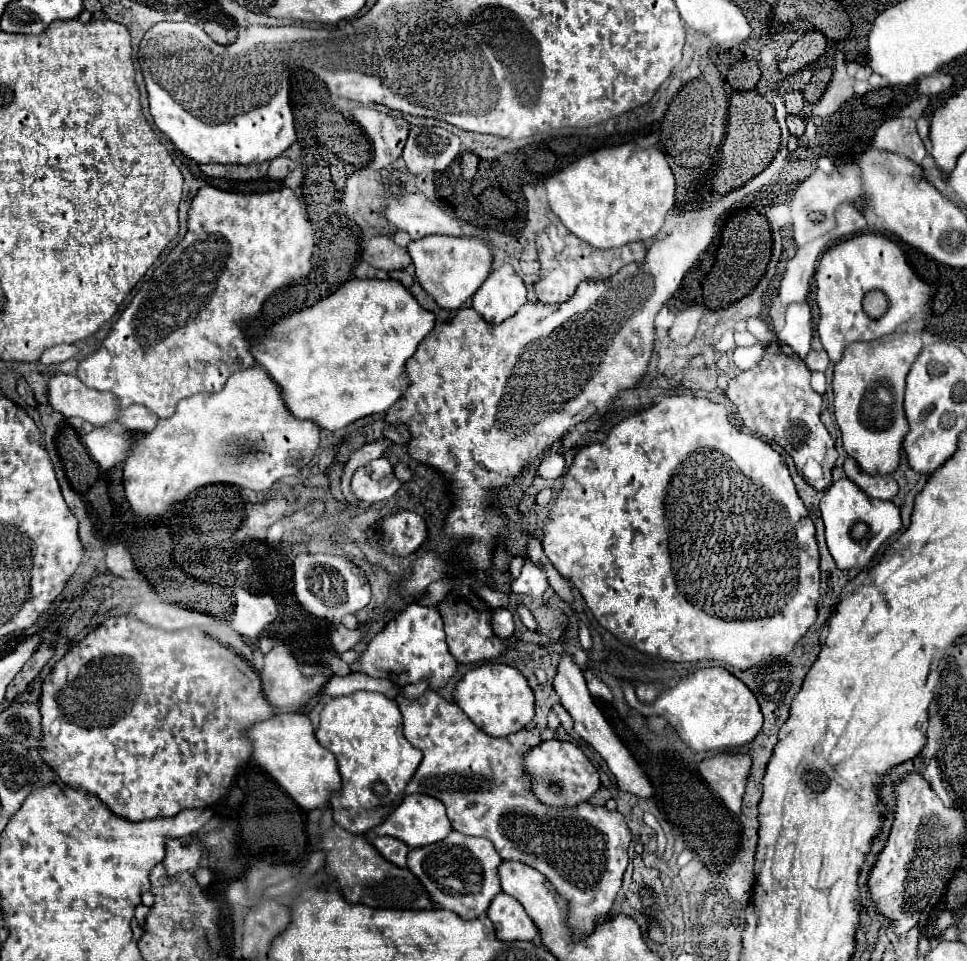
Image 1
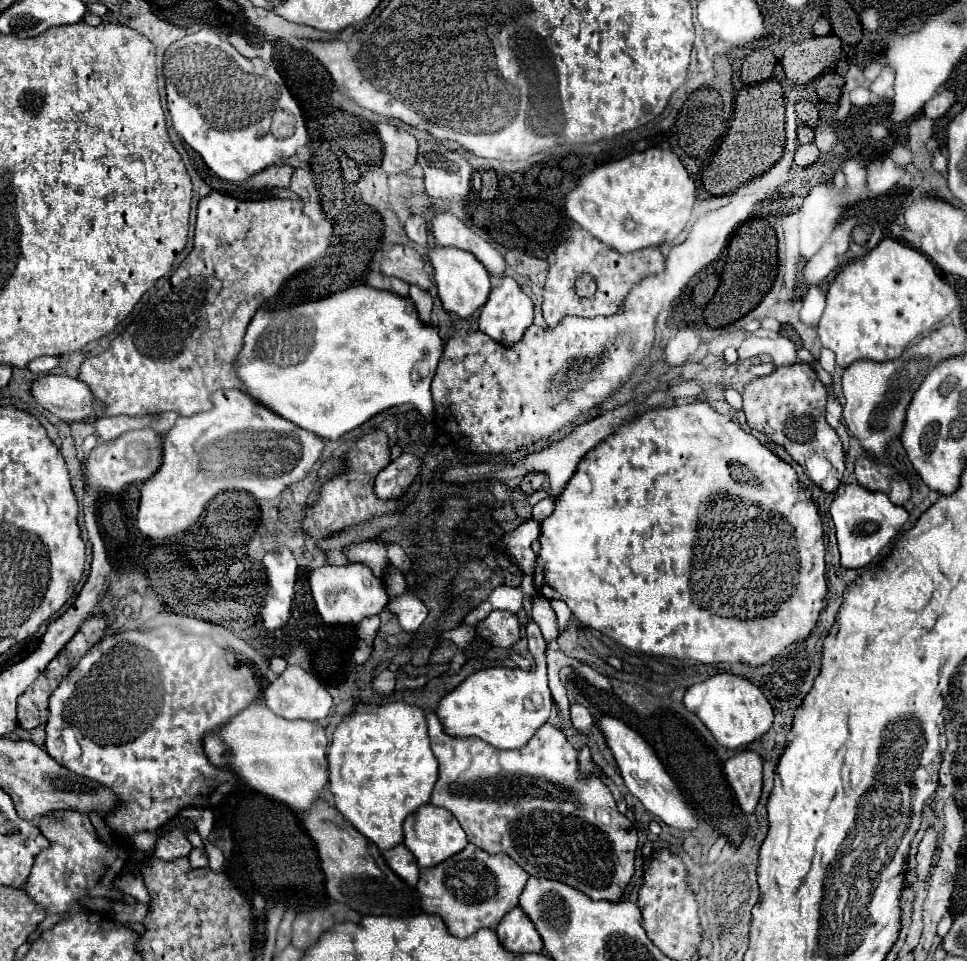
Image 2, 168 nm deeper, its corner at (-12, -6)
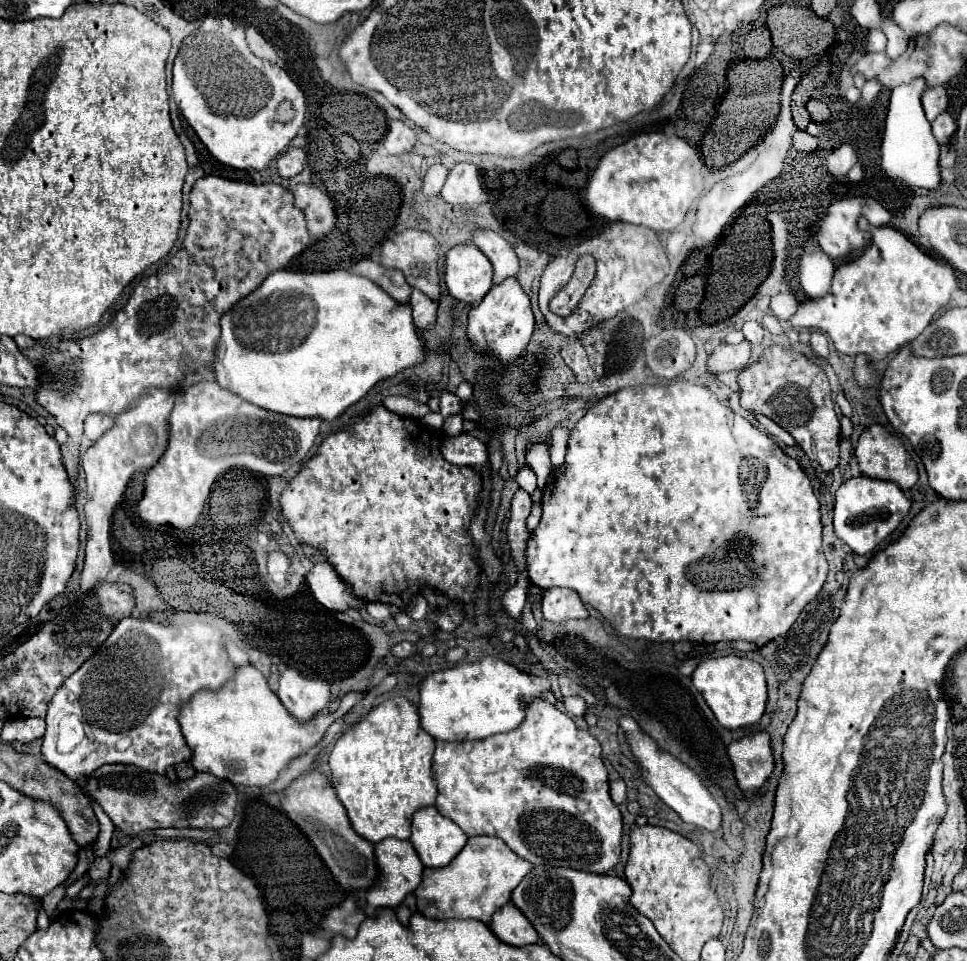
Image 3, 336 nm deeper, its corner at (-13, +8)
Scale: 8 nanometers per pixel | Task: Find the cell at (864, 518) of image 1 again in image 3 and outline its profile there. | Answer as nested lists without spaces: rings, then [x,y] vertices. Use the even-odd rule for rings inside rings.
[[[868,476],[850,478],[836,490],[834,530],[836,536],[844,544],[848,544],[856,554],[868,554],[874,552],[876,546],[898,528],[908,510],[910,510],[910,500],[894,482],[870,480]]]

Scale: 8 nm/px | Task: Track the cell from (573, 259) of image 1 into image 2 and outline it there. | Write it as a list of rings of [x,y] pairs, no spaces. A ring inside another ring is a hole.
[[[571,228],[565,232],[565,238],[559,242],[555,248],[555,262],[549,268],[549,276],[543,288],[543,316],[549,328],[557,326],[565,316],[585,316],[585,318],[595,318],[595,316],[611,316],[623,310],[625,298],[629,290],[641,282],[643,278],[651,274],[659,274],[665,270],[665,258],[659,250],[659,246],[621,254],[613,250],[611,246],[603,244],[601,240],[589,236],[589,232],[581,228]],[[581,272],[589,272],[597,280],[597,292],[591,298],[579,298],[575,294],[575,276]]]

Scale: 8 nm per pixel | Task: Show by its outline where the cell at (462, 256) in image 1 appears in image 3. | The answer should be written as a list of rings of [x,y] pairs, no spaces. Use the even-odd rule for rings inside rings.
[[[458,244],[446,252],[444,282],[456,300],[478,304],[492,288],[492,264],[474,244]]]

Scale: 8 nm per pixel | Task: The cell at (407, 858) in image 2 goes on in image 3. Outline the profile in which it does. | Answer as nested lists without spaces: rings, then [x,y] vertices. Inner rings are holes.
[[[384,838],[374,846],[376,850],[376,860],[382,870],[382,882],[376,884],[372,890],[368,890],[368,908],[366,914],[374,914],[376,908],[396,908],[408,892],[412,892],[420,880],[422,880],[422,862],[414,850],[414,846],[408,840],[398,840],[398,838]]]

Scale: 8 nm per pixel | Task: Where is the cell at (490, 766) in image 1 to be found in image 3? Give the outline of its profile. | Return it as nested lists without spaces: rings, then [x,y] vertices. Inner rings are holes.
[[[534,700],[524,722],[512,732],[466,742],[436,740],[432,770],[438,784],[438,812],[458,822],[468,836],[498,836],[532,864],[566,866],[594,874],[608,874],[620,860],[622,812],[610,798],[608,770],[602,762],[600,742],[588,730],[578,730],[568,714],[546,700]]]

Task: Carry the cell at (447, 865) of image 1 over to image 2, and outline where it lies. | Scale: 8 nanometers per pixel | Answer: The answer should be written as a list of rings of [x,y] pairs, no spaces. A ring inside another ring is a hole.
[[[467,844],[467,848],[453,858],[421,870],[417,892],[421,896],[423,912],[441,916],[451,936],[469,938],[481,928],[495,930],[499,920],[517,906],[527,880],[529,874],[509,856],[487,854],[475,844]]]

